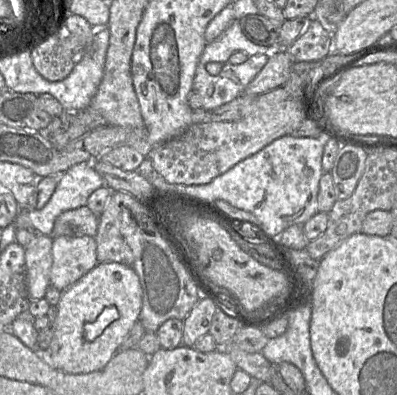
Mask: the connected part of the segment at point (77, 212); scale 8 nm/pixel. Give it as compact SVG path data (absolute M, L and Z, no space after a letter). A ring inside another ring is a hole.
M87 206L65 211L55 220L53 230L49 235L52 239L59 236L92 236L97 232L99 216Z

